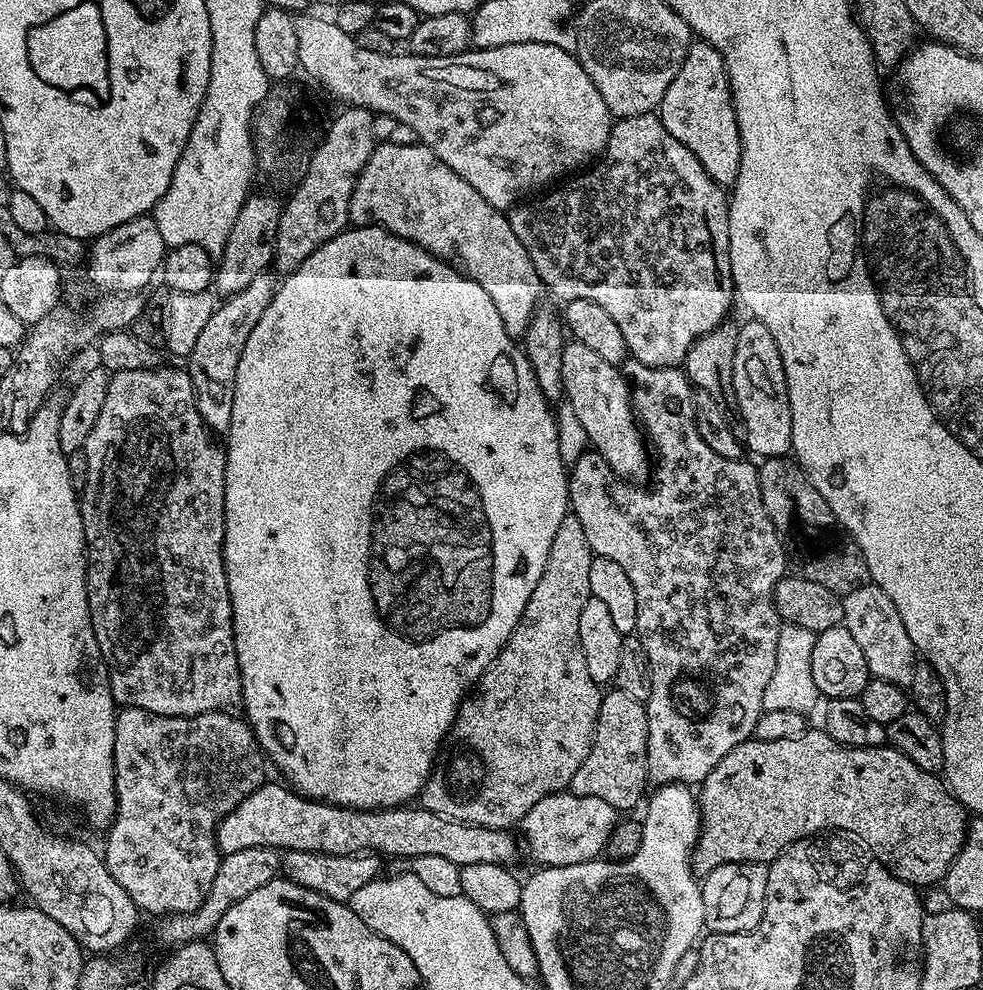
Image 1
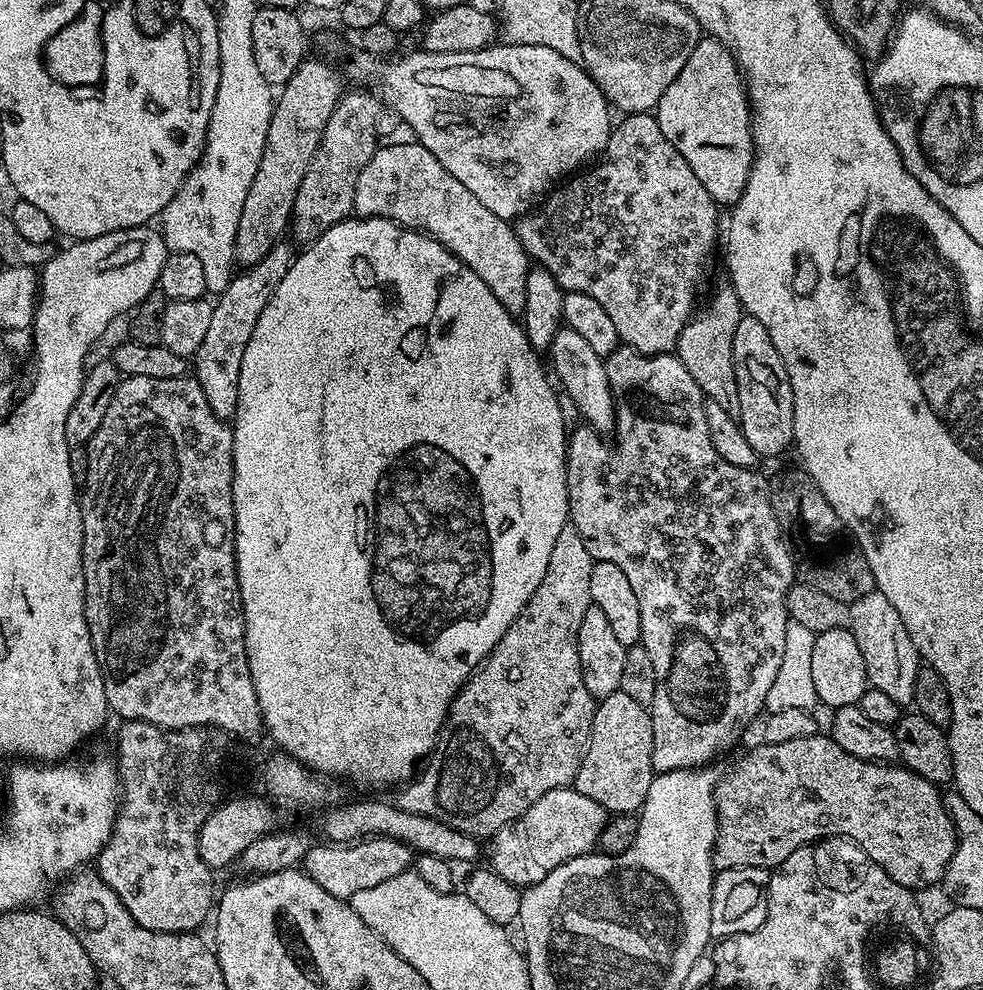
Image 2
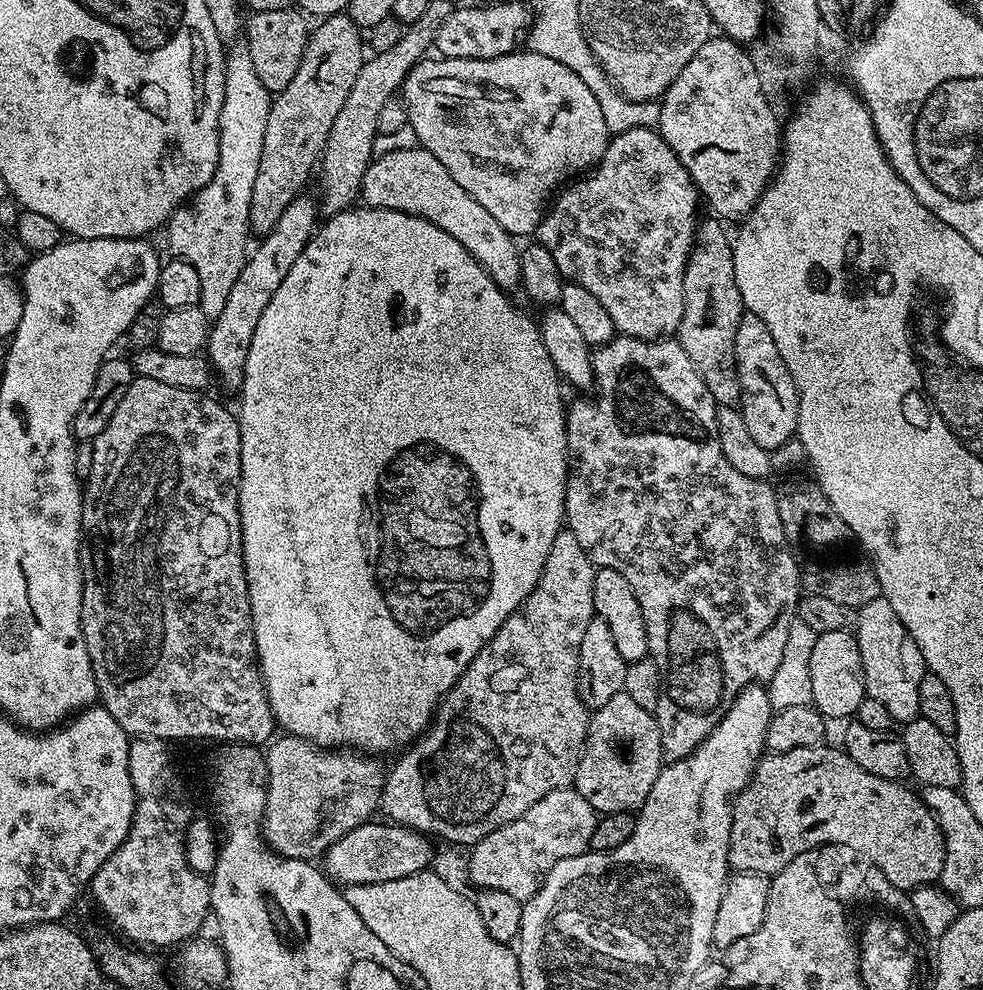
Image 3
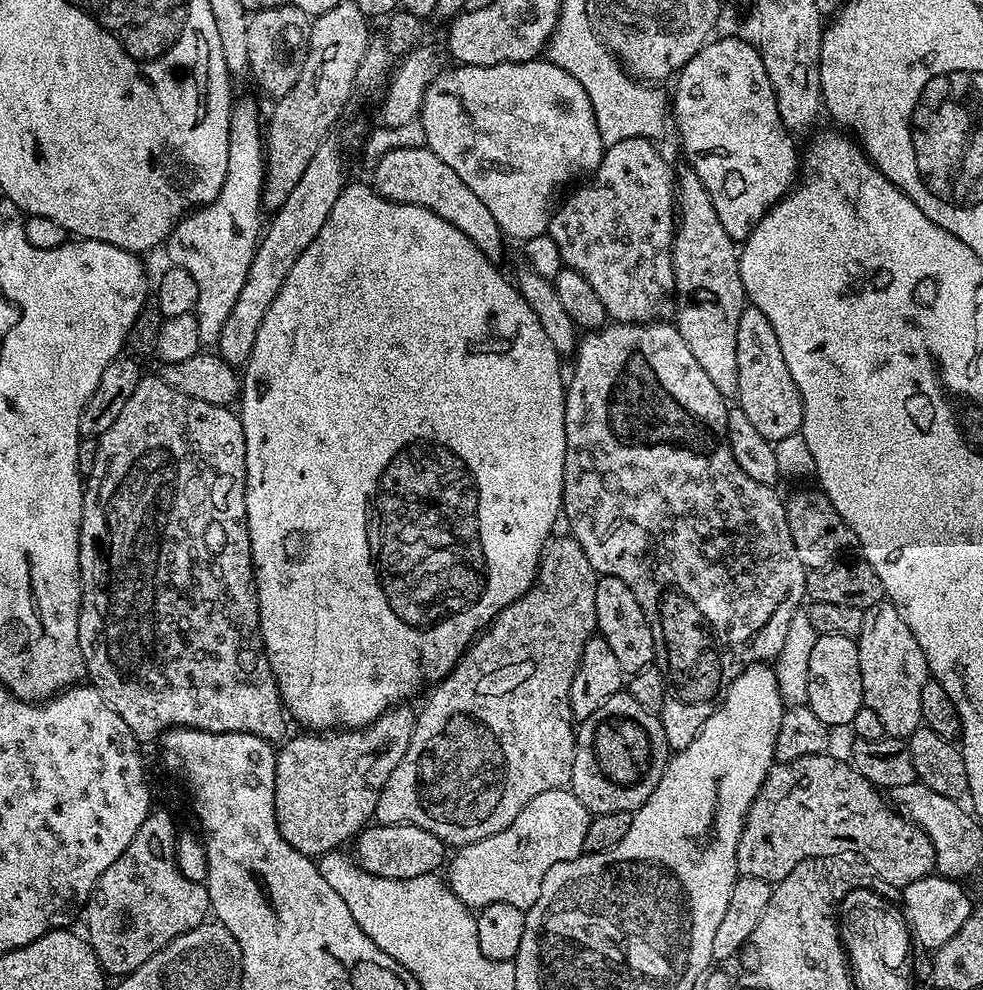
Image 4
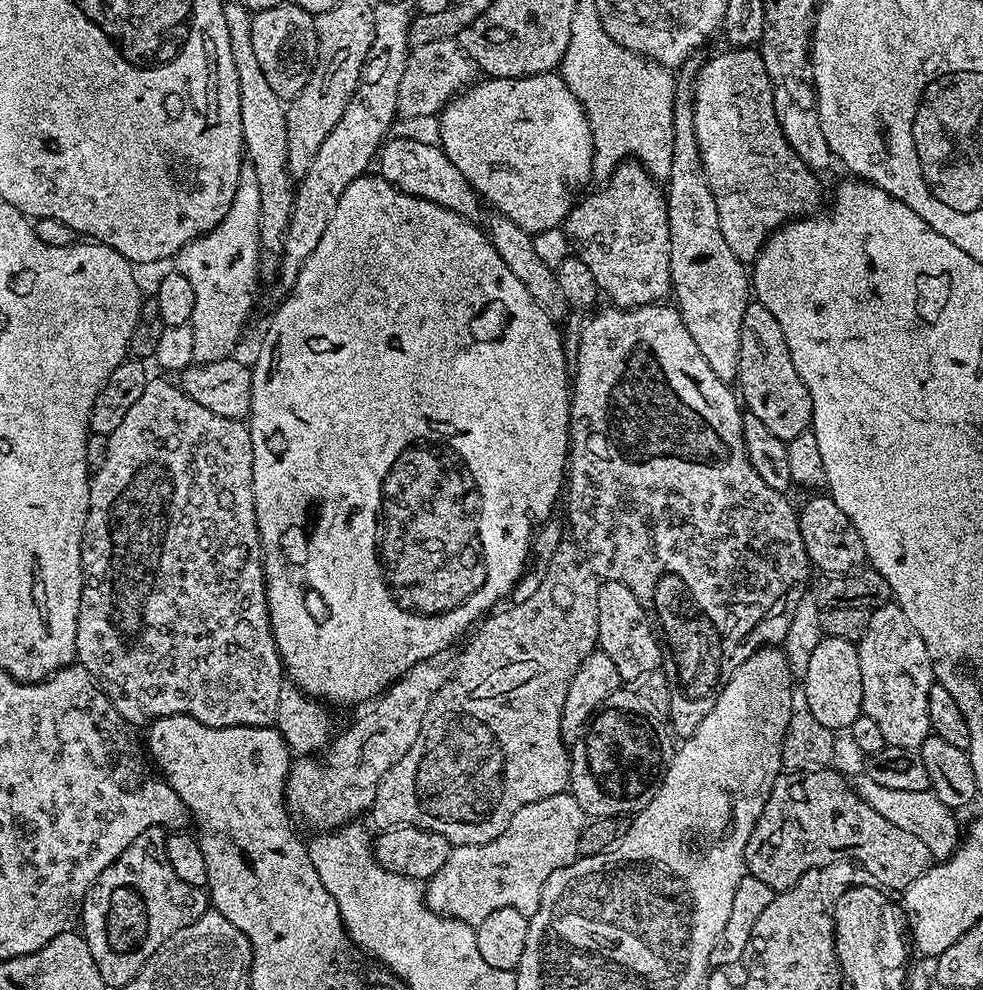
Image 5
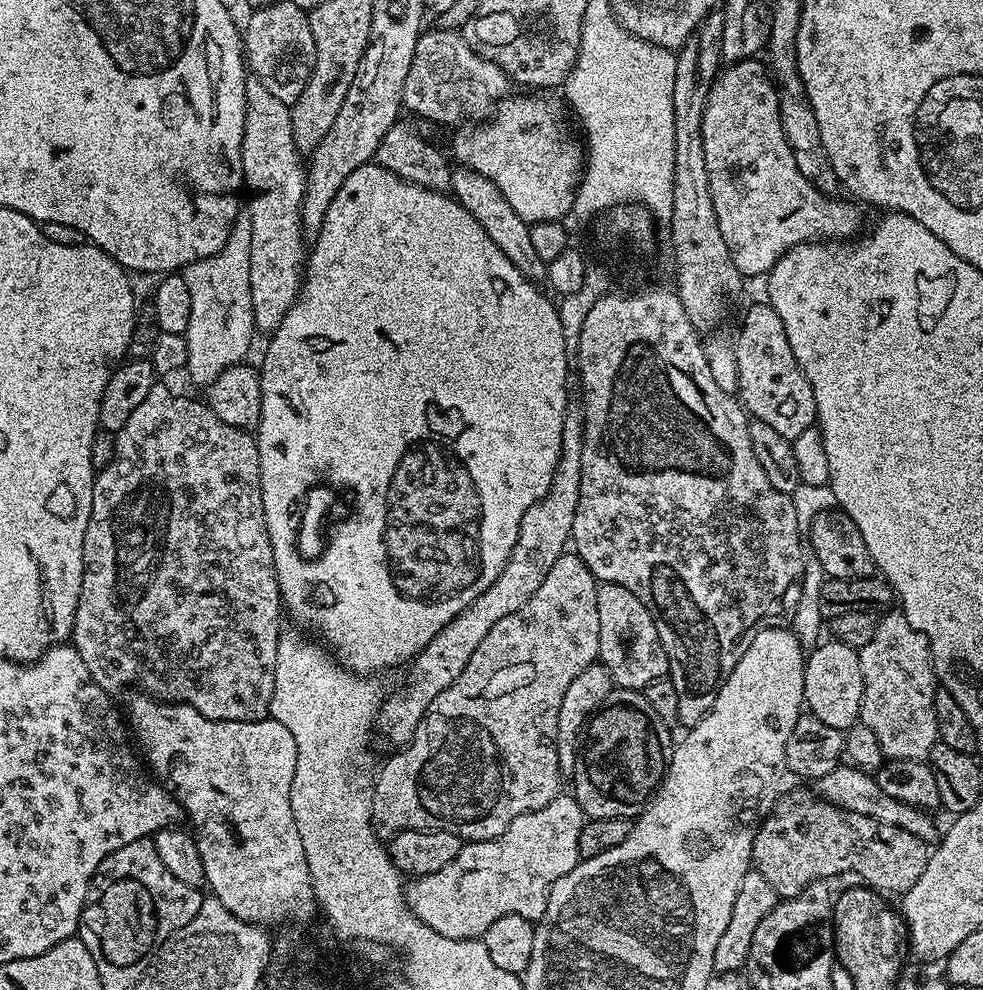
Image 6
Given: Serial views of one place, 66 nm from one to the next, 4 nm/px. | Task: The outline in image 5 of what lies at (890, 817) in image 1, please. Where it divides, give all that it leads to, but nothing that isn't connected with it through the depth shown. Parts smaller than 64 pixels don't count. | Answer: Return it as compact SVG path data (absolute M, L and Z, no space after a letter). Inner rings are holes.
M825 766L811 772L785 771L776 777L768 801L750 834L750 842L746 842L744 866L747 875L766 882L766 886L770 886L773 891L785 892L802 878L803 872L814 868L822 870L826 868L826 864L852 858L857 860L873 876L871 879L883 889L909 888L933 863L930 850L926 850L922 838L886 822L882 814L866 806L855 787L849 781L847 784L834 769L835 767Z

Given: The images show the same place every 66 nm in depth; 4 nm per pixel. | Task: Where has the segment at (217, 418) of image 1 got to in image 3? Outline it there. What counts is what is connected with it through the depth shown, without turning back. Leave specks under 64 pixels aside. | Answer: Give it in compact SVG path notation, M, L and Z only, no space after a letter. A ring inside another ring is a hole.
M301 194L286 206L282 218L268 231L267 236L259 241L256 249L253 247L247 253L242 274L234 281L230 295L226 298L226 306L222 306L222 314L218 314L211 321L208 329L206 355L208 363L212 365L215 379L220 380L224 388L229 388L232 394L239 393L244 384L246 370L246 354L250 354L250 338L254 338L254 330L258 326L258 318L266 306L270 306L270 298L274 298L274 290L282 286L282 278L290 274L290 266L298 262L298 254L312 240L312 233L318 227L318 204L308 194Z

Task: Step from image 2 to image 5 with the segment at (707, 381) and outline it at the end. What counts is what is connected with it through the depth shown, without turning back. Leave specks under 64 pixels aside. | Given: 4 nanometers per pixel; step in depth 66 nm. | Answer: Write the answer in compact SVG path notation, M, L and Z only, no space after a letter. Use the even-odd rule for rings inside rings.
M696 54L689 56L675 73L674 154L670 157L670 174L666 181L668 253L674 304L682 322L686 330L690 330L690 338L694 338L694 346L698 346L702 358L706 358L706 366L714 370L722 383L731 385L737 379L738 342L742 334L742 314L746 314L746 306L750 303L750 276L745 261L739 260L726 238L722 238L718 206L708 185L694 134L692 87L696 85L702 63L698 57Z

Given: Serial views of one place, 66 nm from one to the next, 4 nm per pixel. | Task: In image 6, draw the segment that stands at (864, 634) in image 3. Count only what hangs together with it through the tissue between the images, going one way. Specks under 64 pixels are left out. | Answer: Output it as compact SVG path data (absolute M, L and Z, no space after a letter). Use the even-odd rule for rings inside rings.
M888 610L877 619L874 638L870 638L870 642L866 642L866 646L859 649L859 654L864 679L864 697L860 703L859 723L874 730L878 746L882 748L885 758L927 761L930 750L938 743L938 722L934 722L934 694L938 681L932 665L928 640L921 632L914 630L910 622L906 622L903 612Z

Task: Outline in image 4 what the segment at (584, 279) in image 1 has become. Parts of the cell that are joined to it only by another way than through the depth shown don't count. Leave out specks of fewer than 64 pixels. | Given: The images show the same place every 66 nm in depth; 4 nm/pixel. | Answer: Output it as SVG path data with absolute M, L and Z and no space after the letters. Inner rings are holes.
M626 138L622 142L614 142L604 149L604 156L600 164L591 173L592 181L589 184L581 183L573 196L564 200L564 205L557 207L552 214L552 221L548 223L546 235L554 238L554 246L558 246L558 254L563 267L574 270L590 282L591 288L597 292L602 306L608 311L609 317L618 324L651 324L671 317L674 312L674 297L676 295L676 279L672 265L672 237L676 234L676 174L673 165L664 161L664 156L655 148L655 143L646 138Z

